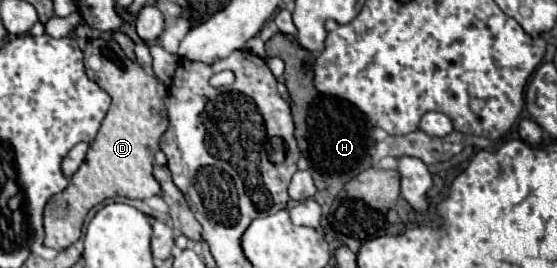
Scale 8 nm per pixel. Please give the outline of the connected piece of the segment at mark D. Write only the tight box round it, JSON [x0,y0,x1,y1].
[43,37,167,249]

